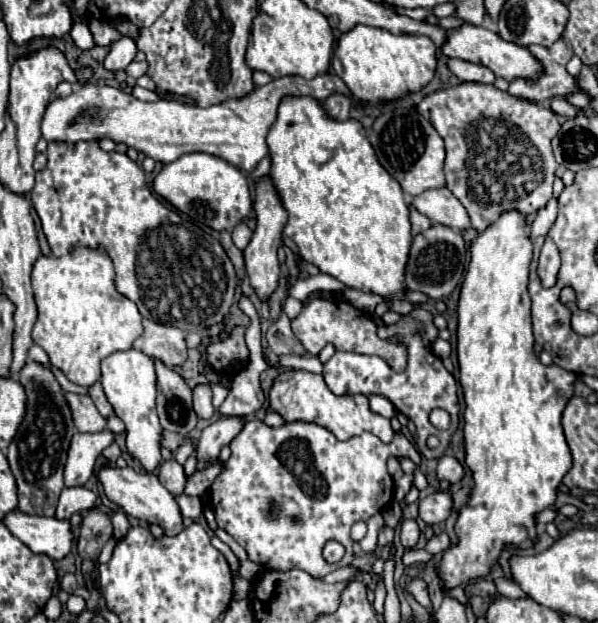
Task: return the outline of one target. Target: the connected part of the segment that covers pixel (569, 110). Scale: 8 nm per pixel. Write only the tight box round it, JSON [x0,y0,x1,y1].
[551,97,579,119]

